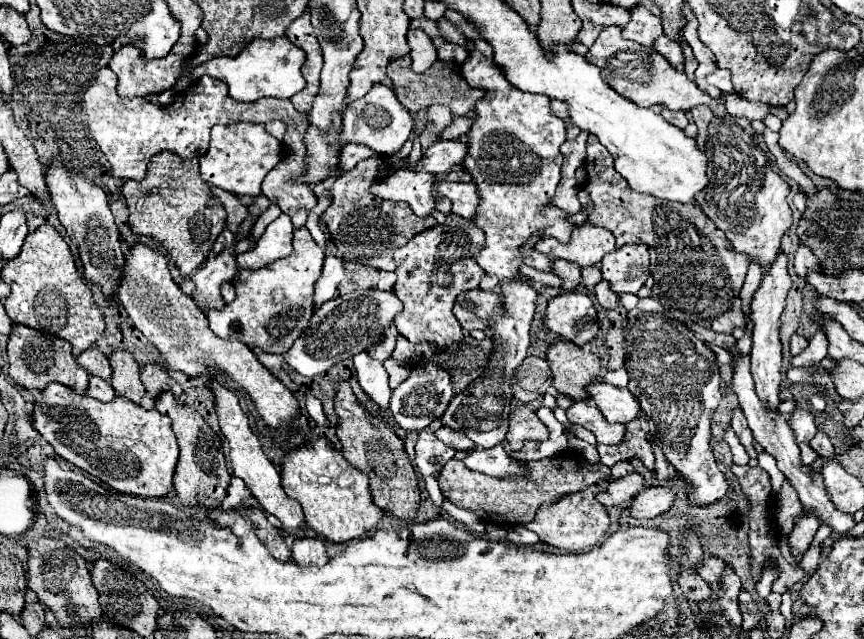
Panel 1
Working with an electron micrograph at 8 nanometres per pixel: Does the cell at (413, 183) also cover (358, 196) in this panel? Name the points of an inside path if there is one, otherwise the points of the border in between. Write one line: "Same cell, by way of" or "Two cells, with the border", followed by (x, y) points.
Two cells, with the border (382, 177), (381, 181), (376, 181), (369, 188), (369, 192), (373, 194), (376, 201), (381, 199), (391, 202), (405, 202), (419, 218), (432, 216)

